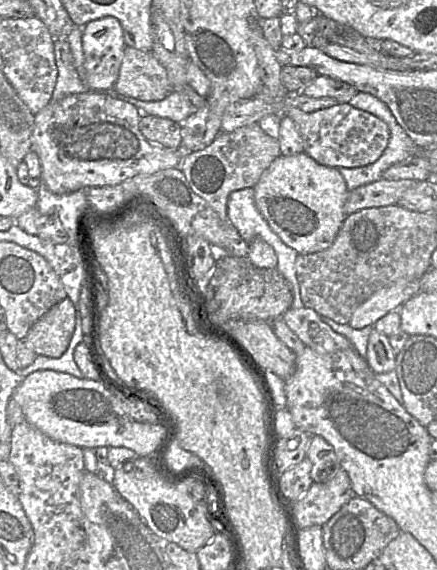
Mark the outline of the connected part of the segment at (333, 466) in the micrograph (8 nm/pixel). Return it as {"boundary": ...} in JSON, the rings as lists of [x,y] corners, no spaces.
{"boundary":[[[318,435],[311,436],[306,458],[312,463],[311,478],[314,483],[329,481],[341,468],[333,447]]]}

